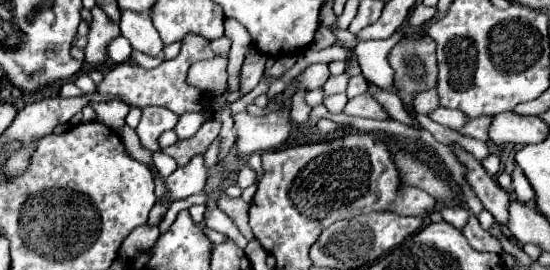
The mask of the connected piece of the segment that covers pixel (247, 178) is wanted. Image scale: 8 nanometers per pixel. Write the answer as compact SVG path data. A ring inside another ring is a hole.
M246 163L240 171L238 171L238 185L242 187L242 189L246 189L248 185L252 185L256 181L256 171Z

